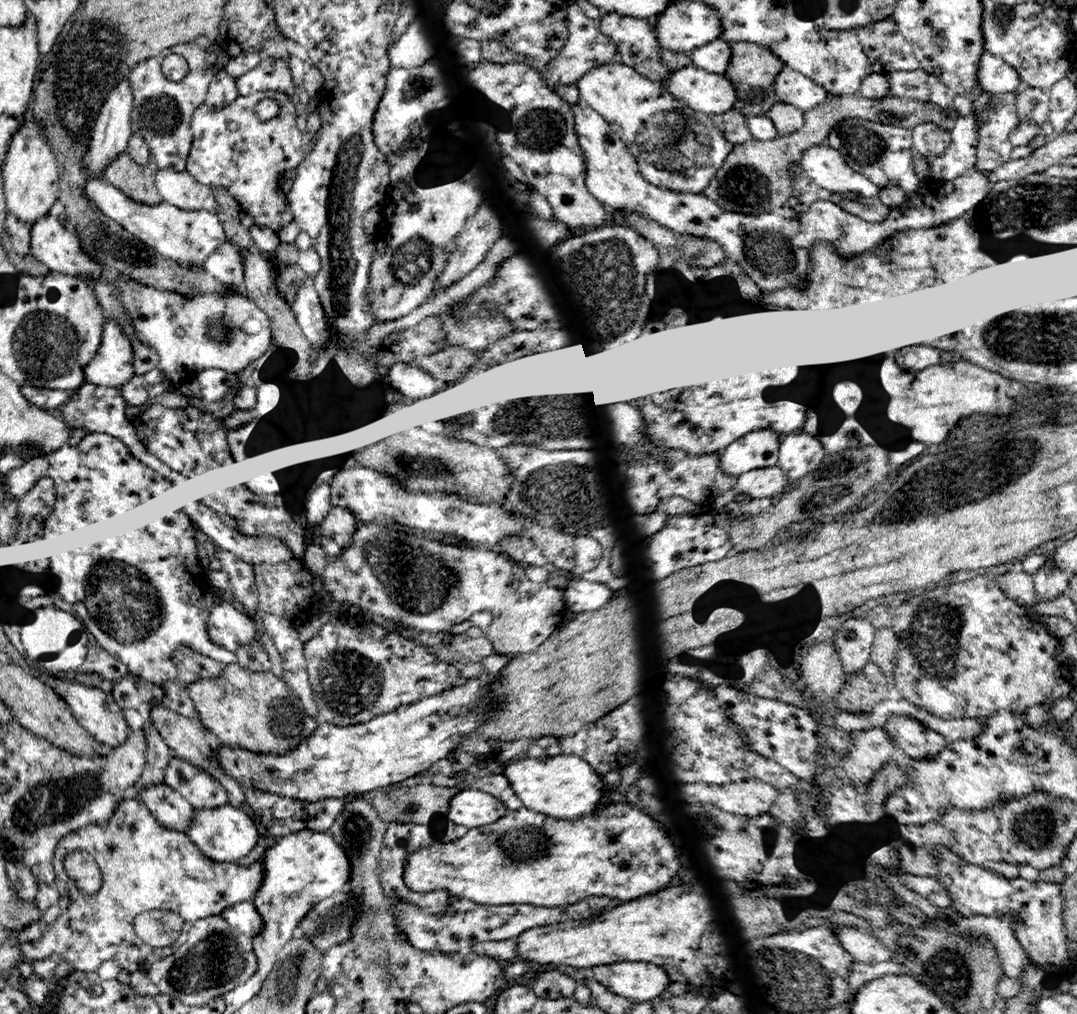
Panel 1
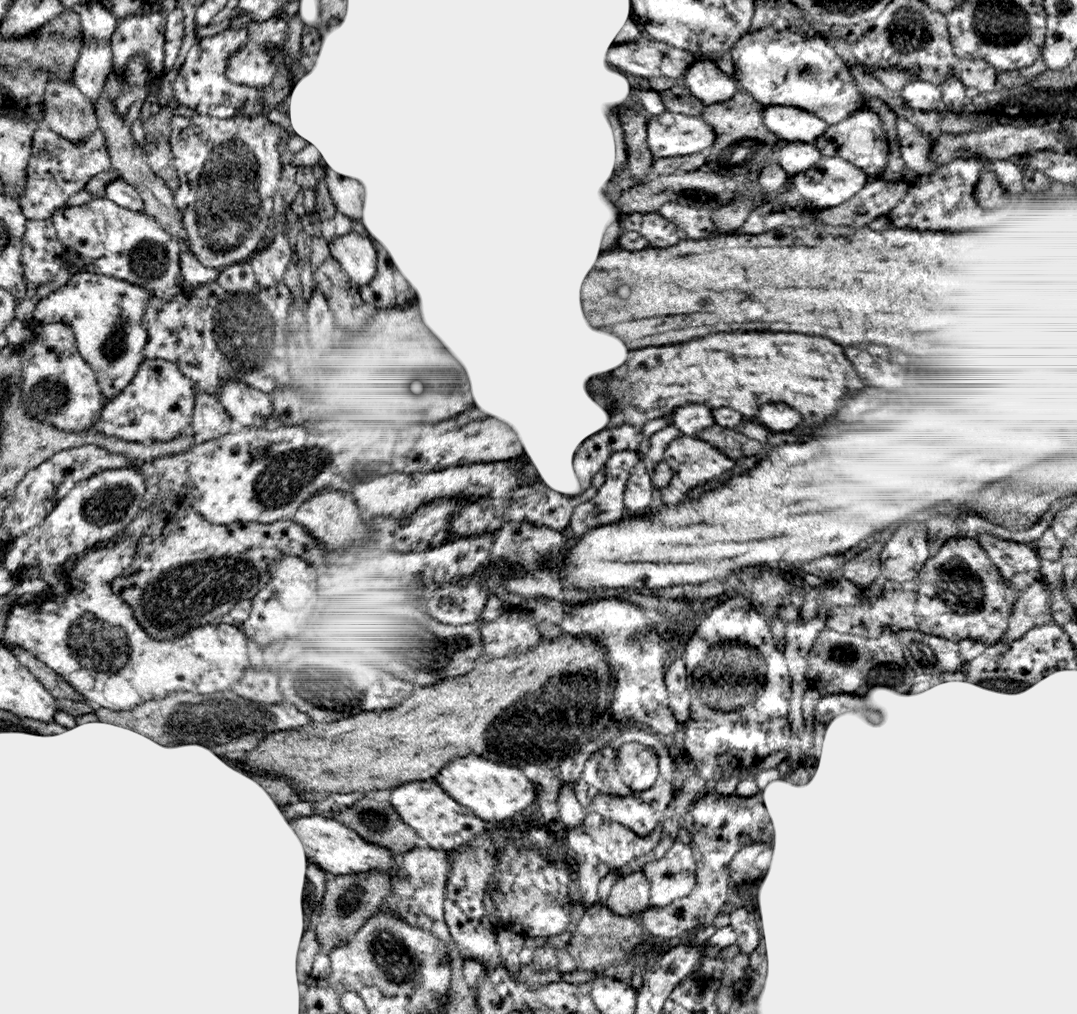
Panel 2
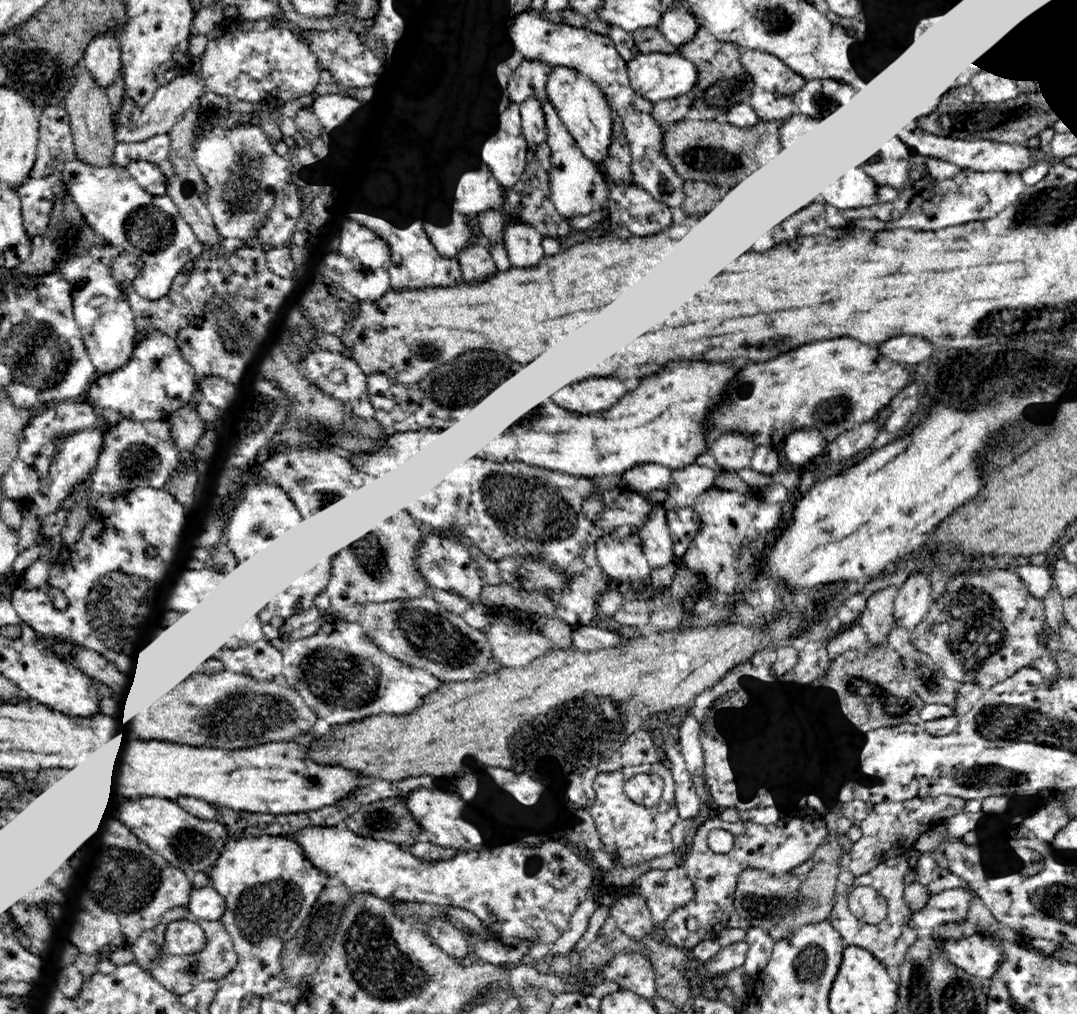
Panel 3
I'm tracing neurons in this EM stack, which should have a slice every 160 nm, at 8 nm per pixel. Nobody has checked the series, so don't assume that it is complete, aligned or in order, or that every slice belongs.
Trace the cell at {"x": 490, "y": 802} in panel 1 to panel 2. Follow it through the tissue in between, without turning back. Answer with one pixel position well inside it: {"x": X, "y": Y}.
{"x": 426, "y": 808}

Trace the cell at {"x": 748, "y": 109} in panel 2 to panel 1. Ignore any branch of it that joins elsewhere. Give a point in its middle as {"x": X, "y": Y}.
{"x": 754, "y": 67}

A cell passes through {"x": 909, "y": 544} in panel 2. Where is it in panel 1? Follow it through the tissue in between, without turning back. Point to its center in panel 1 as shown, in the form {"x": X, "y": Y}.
{"x": 855, "y": 635}

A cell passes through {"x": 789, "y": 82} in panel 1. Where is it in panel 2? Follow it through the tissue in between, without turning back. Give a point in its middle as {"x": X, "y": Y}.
{"x": 793, "y": 124}

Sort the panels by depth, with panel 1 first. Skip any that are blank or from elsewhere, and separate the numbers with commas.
1, 3, 2

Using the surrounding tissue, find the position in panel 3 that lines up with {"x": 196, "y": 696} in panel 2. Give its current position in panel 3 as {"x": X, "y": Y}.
{"x": 202, "y": 685}

